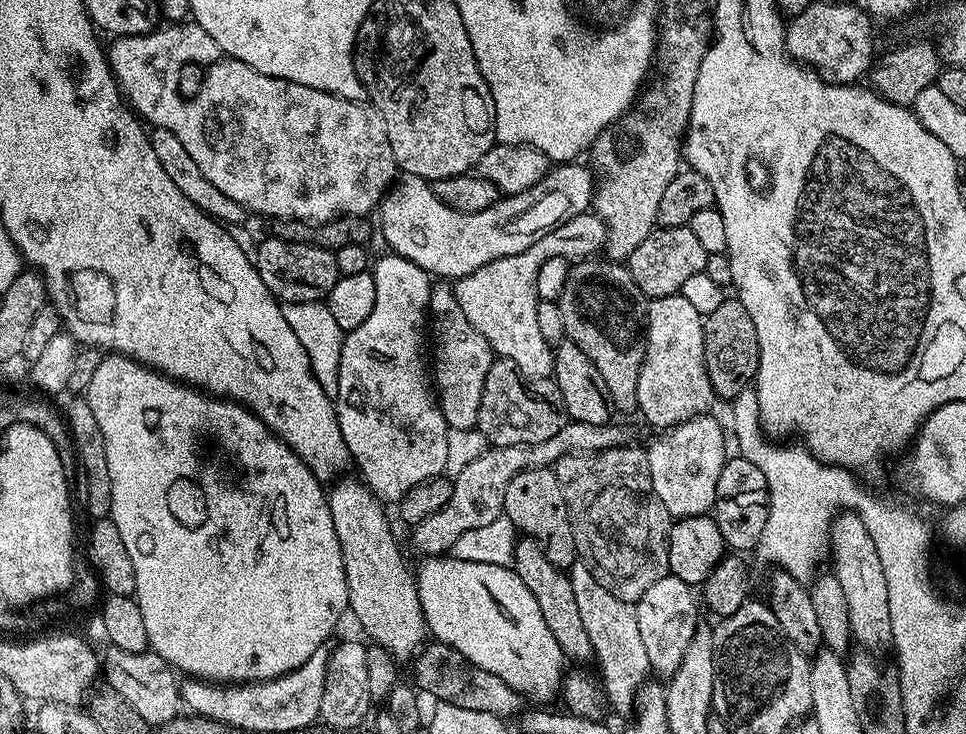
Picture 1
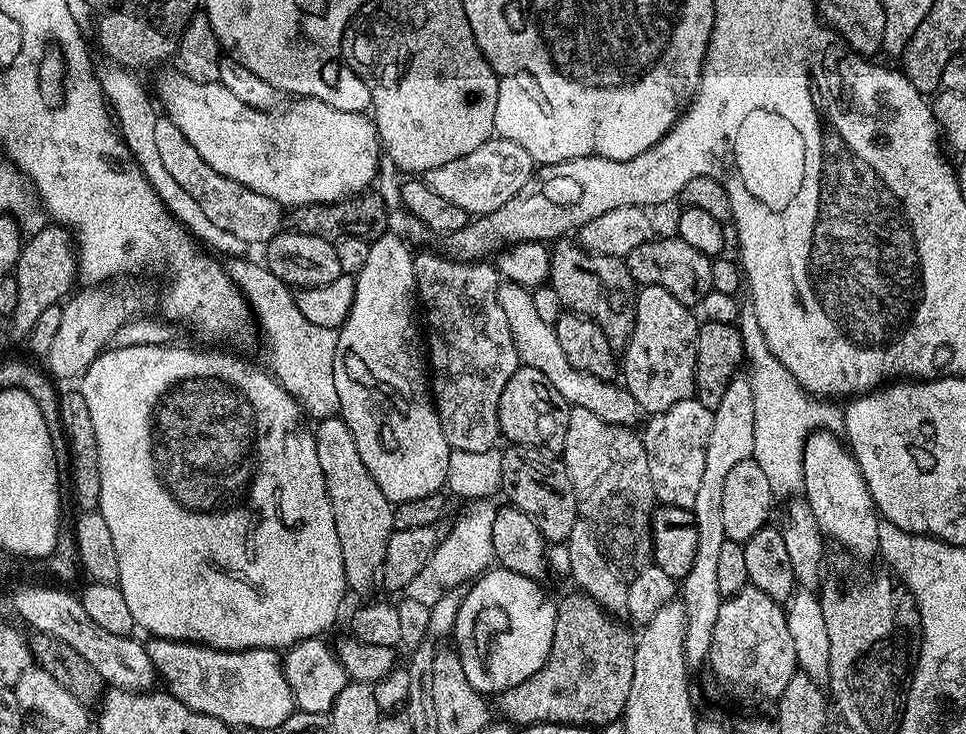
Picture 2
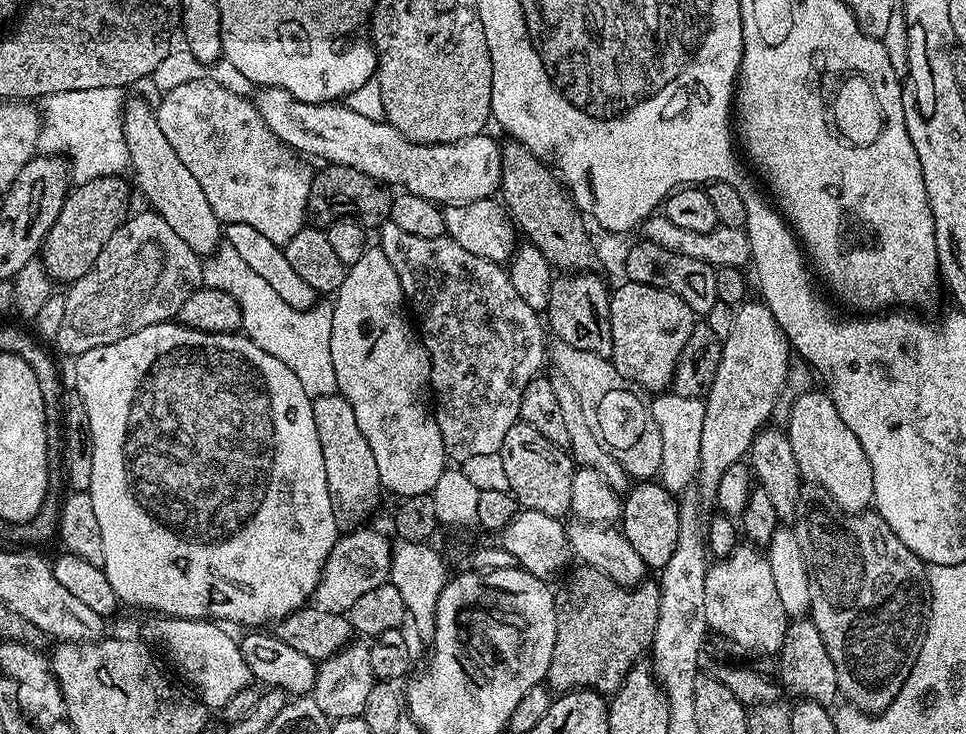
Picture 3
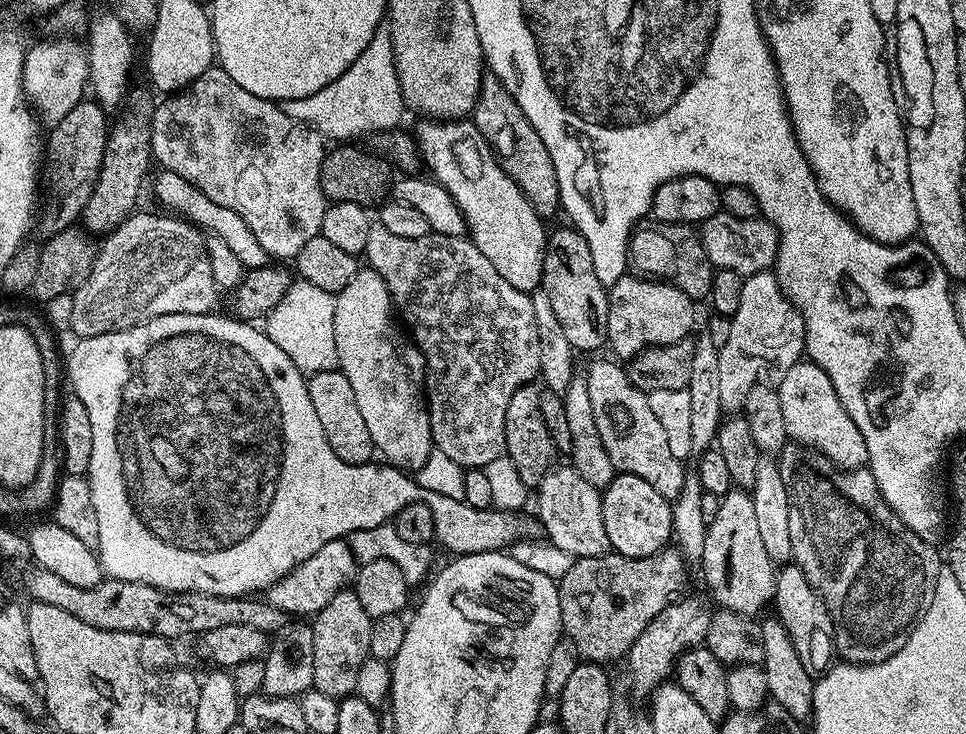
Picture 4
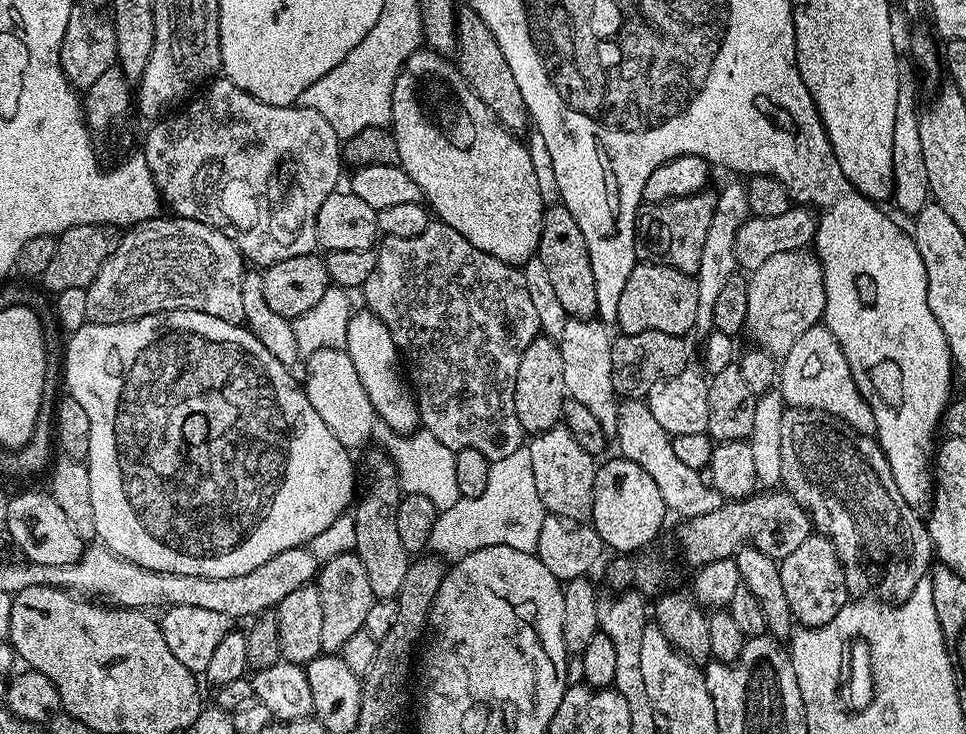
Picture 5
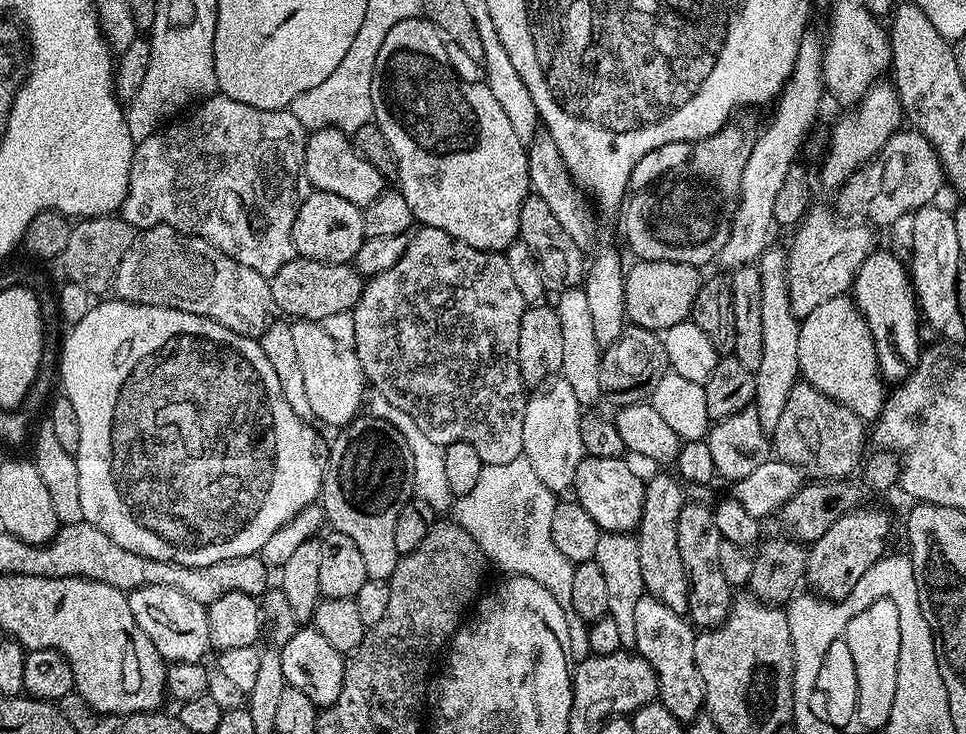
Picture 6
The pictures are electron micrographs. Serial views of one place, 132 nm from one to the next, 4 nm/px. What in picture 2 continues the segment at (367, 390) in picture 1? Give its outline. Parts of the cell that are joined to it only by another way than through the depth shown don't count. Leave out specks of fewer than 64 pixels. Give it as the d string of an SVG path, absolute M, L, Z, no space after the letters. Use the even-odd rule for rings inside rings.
M389 230L384 233L383 236L378 237L376 240L370 243L370 255L366 258L366 264L362 266L360 272L355 273L356 277L356 289L354 290L354 306L350 310L350 314L346 318L346 322L336 334L336 349L334 350L334 387L338 389L338 402L340 403L340 416L346 422L346 426L350 426L350 430L354 434L354 446L358 446L358 455L362 457L362 462L366 462L366 470L370 470L370 478L374 478L374 482L378 482L378 486L382 490L382 494L386 494L386 498L393 506L401 504L402 502L410 502L410 498L426 498L426 494L434 494L441 491L447 485L448 482L448 454L449 446L446 442L446 434L442 434L442 422L438 418L436 413L436 406L432 399L432 390L430 387L430 365L425 359L426 356L426 340L422 335L421 325L418 323L418 297L416 295L416 271L414 270L414 262L412 257L414 255L413 249L408 249L404 245L404 240L400 236L395 236L395 231Z

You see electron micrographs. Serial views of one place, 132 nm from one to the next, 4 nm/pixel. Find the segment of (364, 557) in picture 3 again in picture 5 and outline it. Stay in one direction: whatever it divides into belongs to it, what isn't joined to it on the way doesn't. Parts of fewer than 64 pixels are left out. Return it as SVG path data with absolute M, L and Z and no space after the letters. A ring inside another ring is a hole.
M308 546L282 550L282 554L274 554L268 562L252 570L248 574L235 575L234 578L207 579L205 576L188 575L188 606L206 608L231 616L234 620L239 620L244 616L254 618L261 612L271 611L276 605L280 604L288 594L298 590L303 584L313 583L317 579L318 573L322 568L321 561L317 560Z

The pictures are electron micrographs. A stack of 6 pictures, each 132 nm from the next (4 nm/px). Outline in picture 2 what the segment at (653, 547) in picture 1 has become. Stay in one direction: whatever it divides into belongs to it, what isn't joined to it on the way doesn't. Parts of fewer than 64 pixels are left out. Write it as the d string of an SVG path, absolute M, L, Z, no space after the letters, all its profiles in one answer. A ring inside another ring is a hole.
M573 407L568 413L566 442L562 449L562 459L574 486L579 515L596 529L602 537L603 547L616 562L620 559L632 560L635 556L647 557L651 553L652 514L658 504L650 482L650 462L646 462L644 441L632 431L631 427L598 418L598 414L590 414L590 410Z

